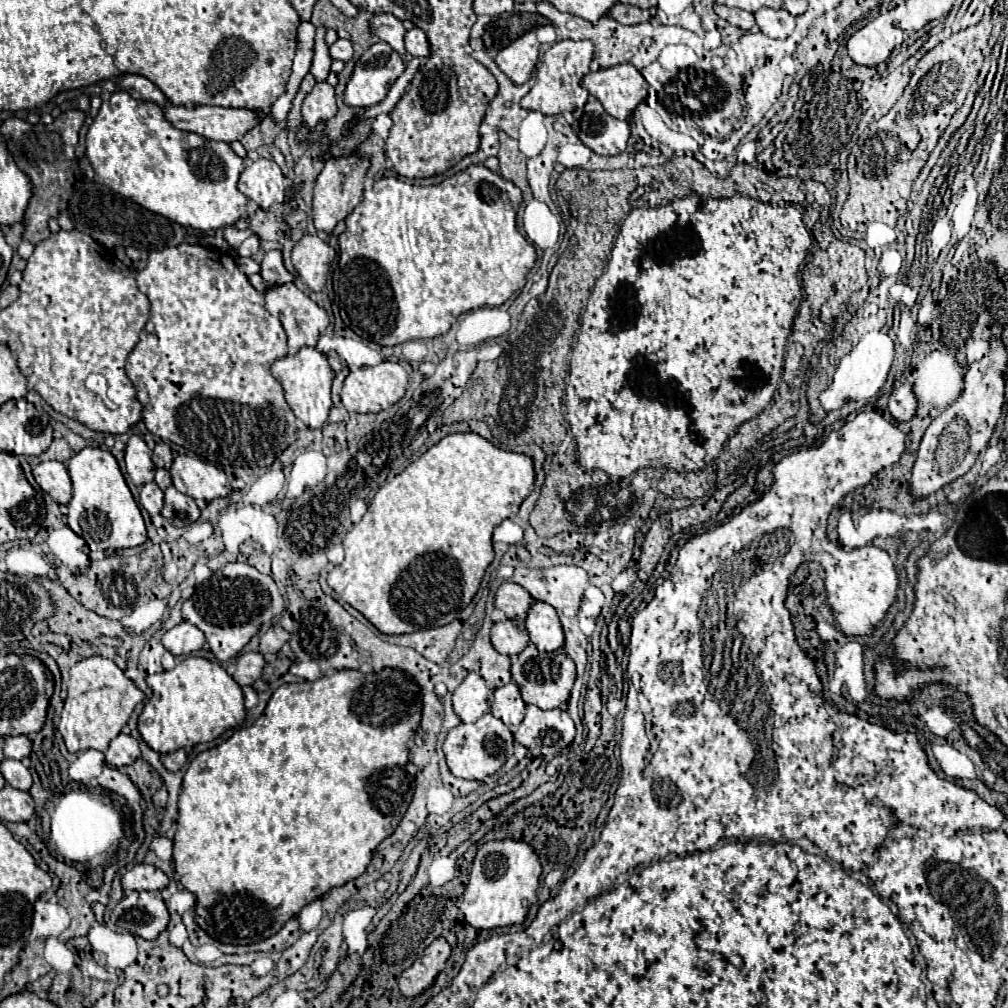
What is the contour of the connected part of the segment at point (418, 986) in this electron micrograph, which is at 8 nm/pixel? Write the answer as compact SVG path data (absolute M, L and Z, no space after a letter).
M437 937L425 951L423 957L417 959L409 969L405 969L399 977L399 989L405 997L415 997L433 985L439 971L443 971L451 953L451 945L447 939Z

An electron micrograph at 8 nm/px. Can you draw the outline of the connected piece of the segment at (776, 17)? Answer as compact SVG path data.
M761 7L755 13L755 19L757 19L759 29L773 39L787 39L795 27L795 17L785 9Z

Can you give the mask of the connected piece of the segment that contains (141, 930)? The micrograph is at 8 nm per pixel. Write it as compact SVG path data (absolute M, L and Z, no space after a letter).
M133 891L115 905L111 923L151 941L167 927L169 911L157 893Z

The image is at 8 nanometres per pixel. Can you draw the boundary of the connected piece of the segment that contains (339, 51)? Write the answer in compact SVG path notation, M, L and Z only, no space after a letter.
M337 39L331 47L331 57L333 59L339 59L339 61L349 61L351 59L351 55L353 55L353 45L351 45L351 41L347 41L347 39Z

